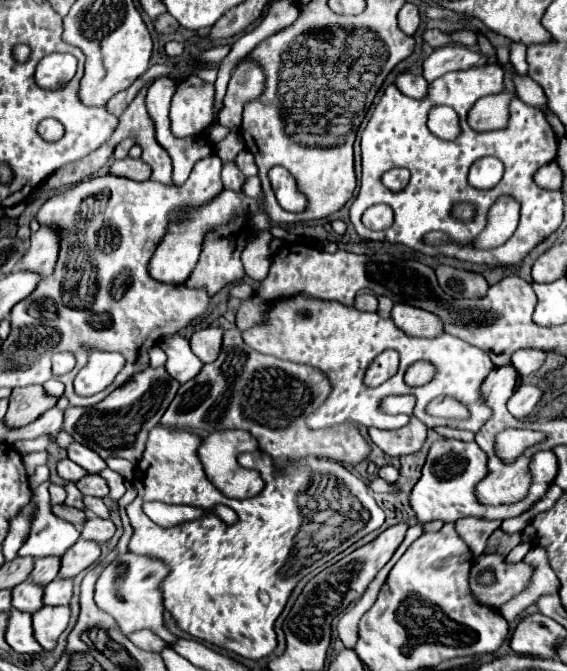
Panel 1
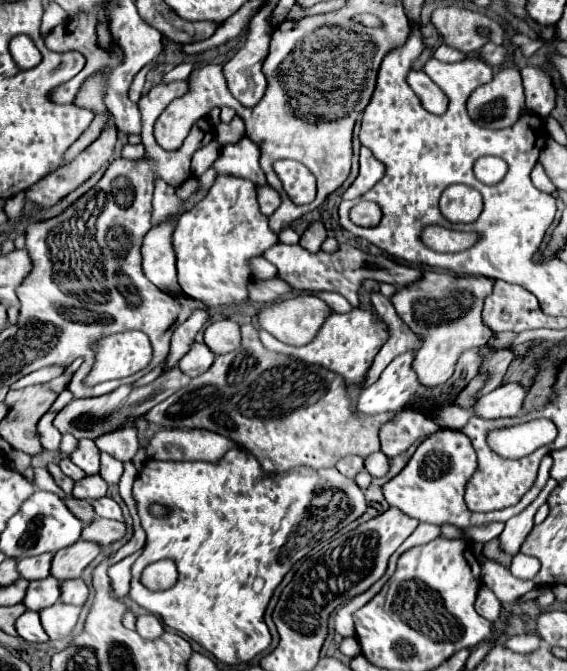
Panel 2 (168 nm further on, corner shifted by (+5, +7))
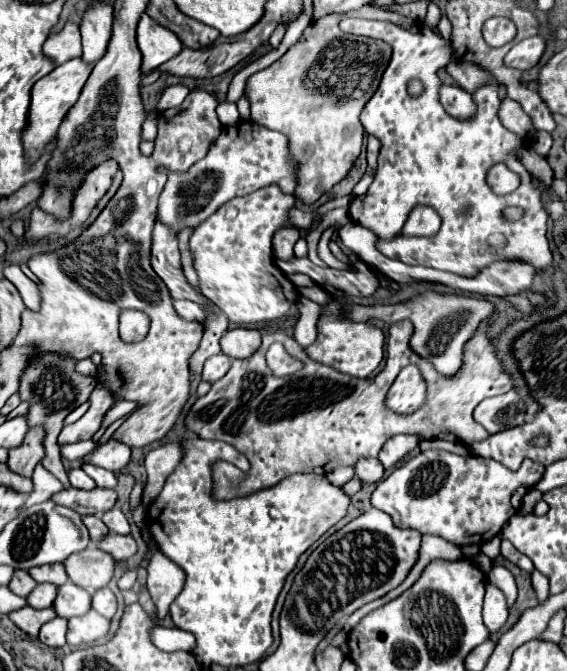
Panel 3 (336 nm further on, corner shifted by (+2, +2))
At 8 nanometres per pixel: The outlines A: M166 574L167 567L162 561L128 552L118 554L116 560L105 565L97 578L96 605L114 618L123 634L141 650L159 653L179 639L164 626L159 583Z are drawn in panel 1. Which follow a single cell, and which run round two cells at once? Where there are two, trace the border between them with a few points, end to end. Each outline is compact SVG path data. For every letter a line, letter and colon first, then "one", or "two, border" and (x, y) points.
A: two, border (127, 637), (133, 631), (148, 628), (155, 631), (169, 644)

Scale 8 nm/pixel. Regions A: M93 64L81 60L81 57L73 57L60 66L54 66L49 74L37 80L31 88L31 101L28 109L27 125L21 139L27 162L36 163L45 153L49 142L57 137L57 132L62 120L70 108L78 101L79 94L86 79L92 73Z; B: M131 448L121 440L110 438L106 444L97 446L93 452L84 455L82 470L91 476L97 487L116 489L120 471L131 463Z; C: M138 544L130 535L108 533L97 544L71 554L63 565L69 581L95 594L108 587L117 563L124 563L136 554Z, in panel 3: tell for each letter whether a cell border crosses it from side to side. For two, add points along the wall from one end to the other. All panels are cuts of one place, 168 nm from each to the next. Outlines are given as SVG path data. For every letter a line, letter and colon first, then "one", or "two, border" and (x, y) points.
A: one
B: two, border (83, 463), (101, 466), (116, 473)
C: two, border (96, 544), (107, 551), (119, 562)

